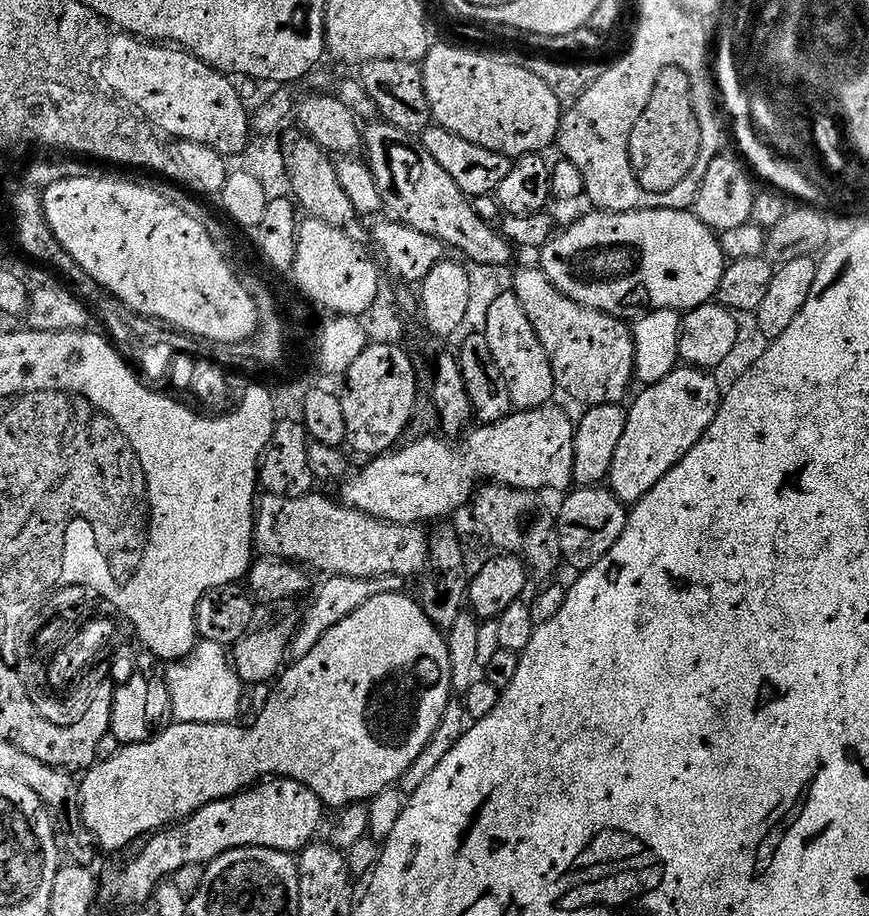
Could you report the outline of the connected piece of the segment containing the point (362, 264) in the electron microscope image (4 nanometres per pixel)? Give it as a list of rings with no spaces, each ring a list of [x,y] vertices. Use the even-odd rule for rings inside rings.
[[[305,217],[298,227],[294,277],[312,280],[308,284],[318,284],[320,302],[325,311],[341,317],[359,318],[372,308],[377,298],[380,274],[368,259],[362,258],[361,248],[343,232],[341,227],[316,217]]]

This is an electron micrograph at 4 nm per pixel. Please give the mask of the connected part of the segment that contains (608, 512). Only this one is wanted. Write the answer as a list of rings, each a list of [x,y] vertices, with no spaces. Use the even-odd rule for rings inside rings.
[[[602,486],[583,487],[571,491],[559,501],[555,529],[558,532],[560,550],[565,561],[576,556],[589,556],[595,562],[600,560],[616,544],[625,532],[630,515],[627,505],[611,489]]]

